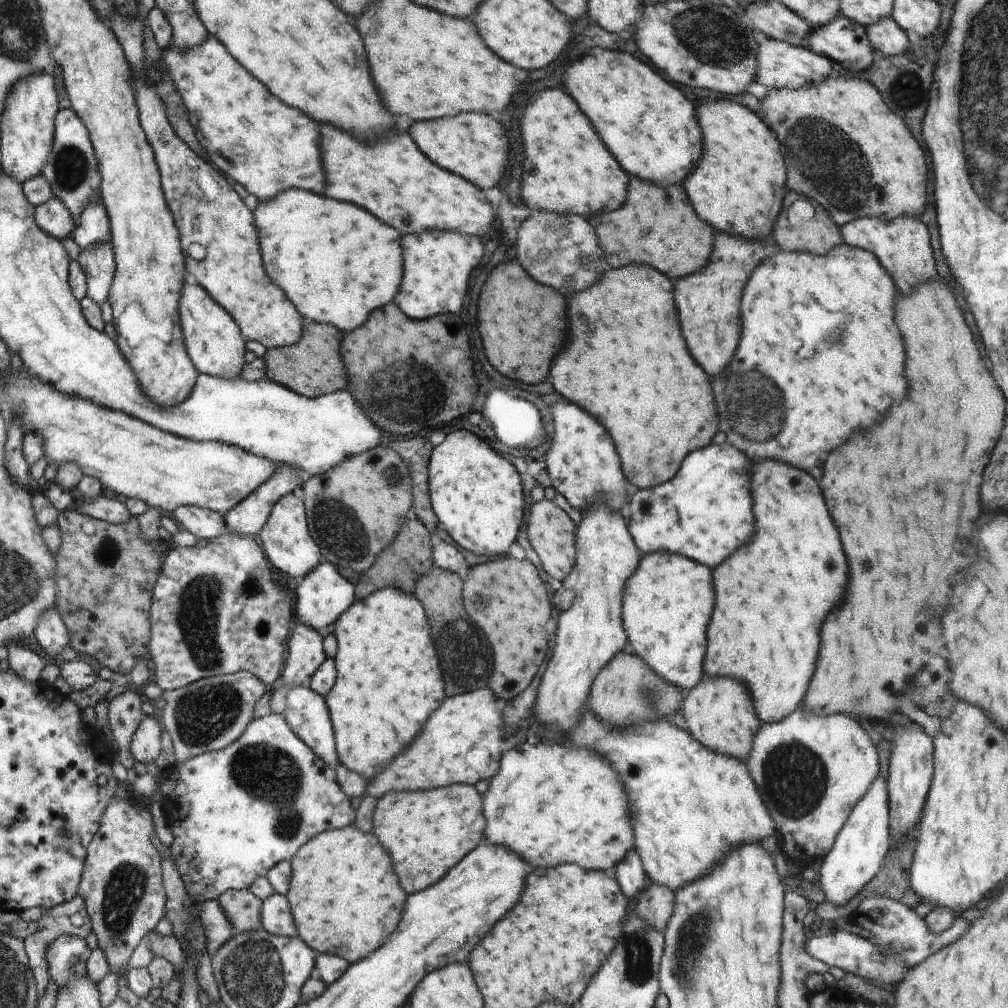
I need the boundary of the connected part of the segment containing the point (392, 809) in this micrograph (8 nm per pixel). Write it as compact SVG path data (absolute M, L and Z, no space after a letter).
M454 783L446 788L436 790L388 791L377 799L373 814L374 833L378 840L384 840L384 848L392 852L392 860L396 860L396 868L400 868L400 880L404 880L404 888L408 892L423 891L442 879L442 876L454 868L470 850L475 850L482 840L486 820L482 816L482 796L472 785Z

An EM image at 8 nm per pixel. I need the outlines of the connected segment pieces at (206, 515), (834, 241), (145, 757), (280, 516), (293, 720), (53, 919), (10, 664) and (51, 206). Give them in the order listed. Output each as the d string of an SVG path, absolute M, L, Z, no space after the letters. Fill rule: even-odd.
M180 505L171 514L182 529L186 529L197 538L210 540L210 538L218 536L220 530L226 528L226 517L216 511L192 505Z
M790 190L783 198L782 210L772 230L772 236L780 250L808 251L816 256L824 256L840 243L844 244L841 228L833 221L828 211L814 199L809 200L816 210L812 228L790 228L786 214L790 204L798 198L800 195ZM782 242L788 242L788 244L782 244Z
M145 716L134 731L129 751L140 762L155 762L160 754L160 734L162 728L156 719Z
M299 492L284 495L272 508L271 516L267 524L260 531L258 538L261 540L268 560L276 565L279 575L287 578L302 578L310 570L315 570L320 562L320 548L315 540L312 540L310 525L307 523L306 505Z
M290 687L287 689L286 709L282 714L288 720L288 724L315 751L316 756L319 756L333 769L336 768L340 764L340 760L335 744L335 729L326 698L306 687Z
M77 894L72 900L50 907L38 921L39 929L34 934L23 939L26 945L27 955L30 957L31 967L34 969L35 980L39 985L39 995L44 996L46 987L50 984L51 978L48 972L48 962L45 957L49 944L60 935L74 935L86 939L91 934L91 920L87 913L84 899Z
M16 642L8 644L7 649L9 656L5 666L8 669L29 683L42 680L44 662L38 654L34 654L34 650L28 650L28 646L24 646L24 643Z
M56 198L36 207L35 221L45 233L61 242L71 237L75 229L72 213Z

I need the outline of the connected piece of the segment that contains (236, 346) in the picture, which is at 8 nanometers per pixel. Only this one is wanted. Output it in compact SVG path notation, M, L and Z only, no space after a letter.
M185 284L180 303L180 318L187 349L195 368L201 373L221 379L234 380L244 370L246 340L236 320L201 285Z

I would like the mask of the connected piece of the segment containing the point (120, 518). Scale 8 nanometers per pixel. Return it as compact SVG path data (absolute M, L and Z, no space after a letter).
M103 494L87 501L79 501L79 503L78 512L115 525L125 523L132 517L124 503L120 503L114 498L108 498Z

